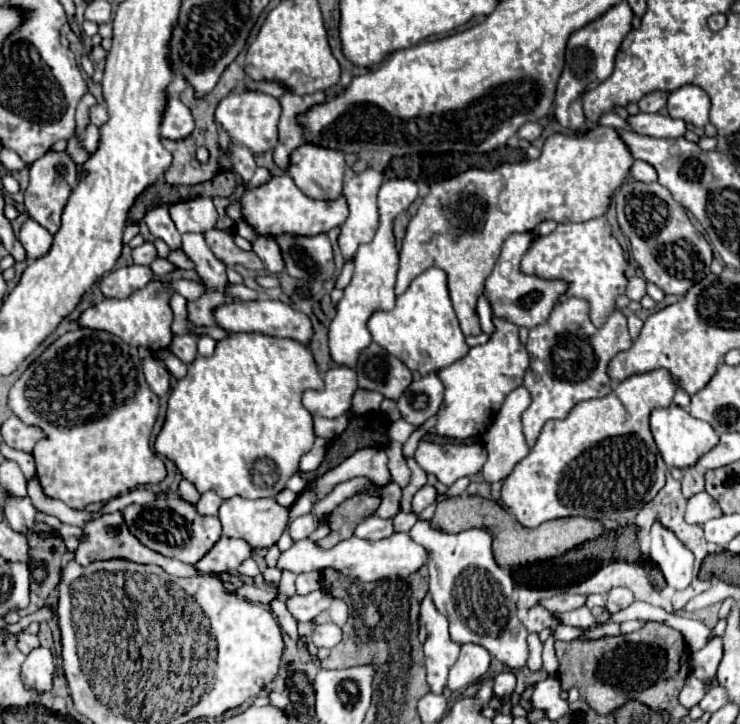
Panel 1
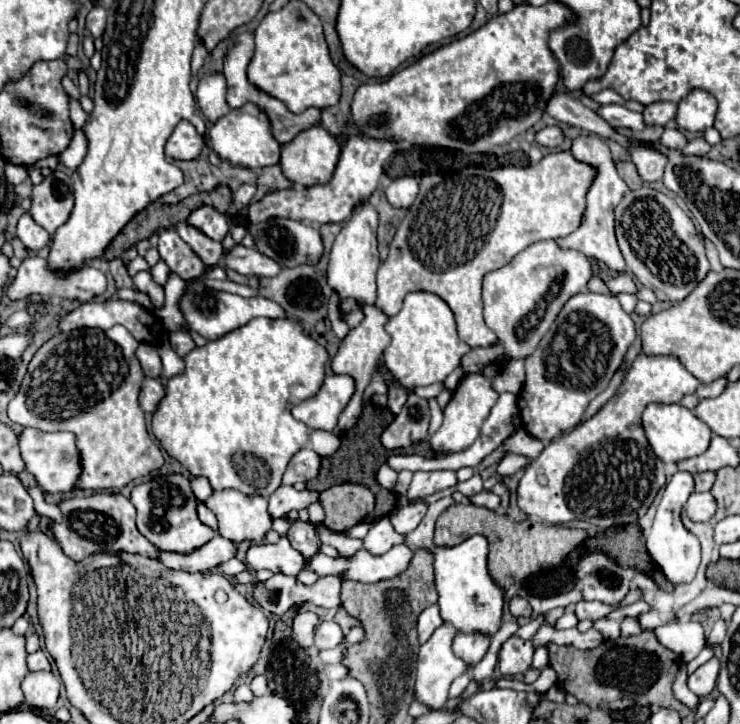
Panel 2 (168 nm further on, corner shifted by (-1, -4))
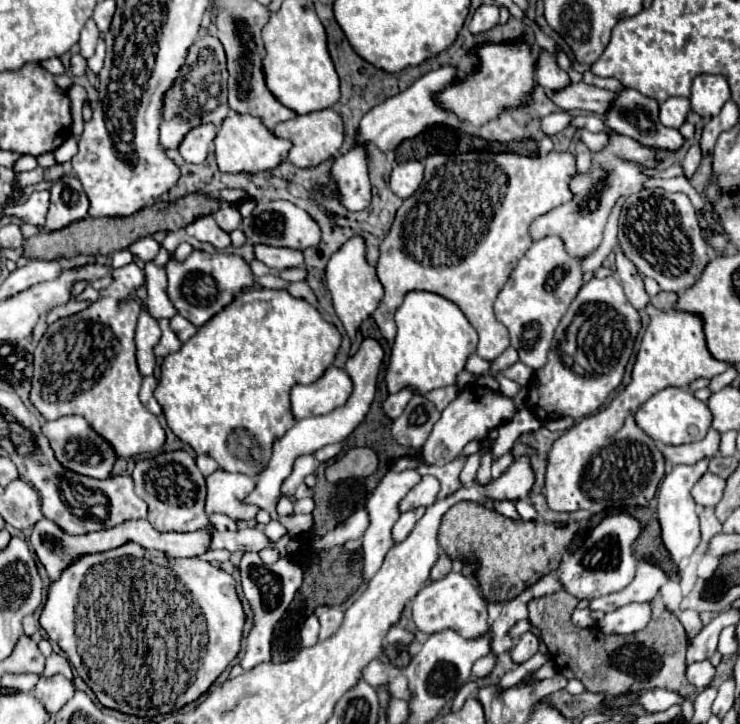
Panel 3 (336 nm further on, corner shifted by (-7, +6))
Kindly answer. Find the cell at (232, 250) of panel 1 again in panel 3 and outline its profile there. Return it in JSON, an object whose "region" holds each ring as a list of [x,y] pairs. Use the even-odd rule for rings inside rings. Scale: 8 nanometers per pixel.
{"region":[[[255,246],[255,258],[265,262],[273,270],[285,270],[303,266],[303,252],[301,250],[289,250],[289,248],[275,248],[275,246]]]}

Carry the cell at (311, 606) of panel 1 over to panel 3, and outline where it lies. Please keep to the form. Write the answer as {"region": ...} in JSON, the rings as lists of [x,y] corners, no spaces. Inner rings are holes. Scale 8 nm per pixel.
{"region":[[[313,614],[305,620],[305,626],[301,630],[301,644],[303,646],[313,646],[317,642],[317,636],[319,636],[319,620]]]}

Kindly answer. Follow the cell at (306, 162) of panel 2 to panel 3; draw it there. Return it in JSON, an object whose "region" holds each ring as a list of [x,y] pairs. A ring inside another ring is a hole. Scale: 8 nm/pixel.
{"region":[[[327,108],[321,112],[313,112],[307,116],[295,116],[291,120],[279,122],[273,128],[273,134],[293,142],[293,148],[289,152],[291,164],[295,164],[299,168],[311,168],[311,166],[317,166],[323,160],[331,158],[341,148],[341,144],[343,144],[343,122],[341,122],[341,116],[337,112]]]}

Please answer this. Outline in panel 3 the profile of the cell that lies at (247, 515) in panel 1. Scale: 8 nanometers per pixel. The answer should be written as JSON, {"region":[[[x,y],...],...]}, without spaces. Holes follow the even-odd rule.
{"region":[[[215,470],[207,478],[207,504],[205,512],[221,512],[233,520],[251,520],[259,512],[255,506],[245,506],[243,498],[255,488],[255,478],[245,474],[231,474]]]}

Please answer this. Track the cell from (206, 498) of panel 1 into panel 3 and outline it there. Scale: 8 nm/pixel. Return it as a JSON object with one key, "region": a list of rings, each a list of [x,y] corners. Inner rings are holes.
{"region":[[[201,454],[201,456],[197,456],[197,468],[201,470],[201,474],[203,474],[203,476],[209,476],[209,474],[211,474],[211,472],[215,472],[219,466],[217,466],[217,462],[215,462],[211,456]]]}

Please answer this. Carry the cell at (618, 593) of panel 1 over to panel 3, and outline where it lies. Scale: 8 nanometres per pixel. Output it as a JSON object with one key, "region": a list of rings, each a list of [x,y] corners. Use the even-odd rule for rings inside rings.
{"region":[[[615,514],[615,516],[605,516],[587,536],[583,546],[569,554],[565,562],[559,564],[557,574],[559,582],[563,584],[563,590],[569,594],[577,596],[579,600],[583,598],[599,598],[617,590],[623,590],[635,576],[637,560],[633,556],[633,542],[637,540],[641,532],[641,524],[635,516],[631,514]]]}

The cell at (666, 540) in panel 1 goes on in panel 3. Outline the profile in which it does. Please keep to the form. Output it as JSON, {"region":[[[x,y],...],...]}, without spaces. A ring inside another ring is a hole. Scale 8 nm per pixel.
{"region":[[[703,458],[693,466],[675,466],[671,474],[665,476],[659,490],[657,518],[661,522],[661,538],[675,562],[679,562],[685,556],[691,556],[691,552],[699,544],[699,516],[697,516],[697,504],[691,498],[691,488],[707,472],[707,464],[709,464],[709,458]]]}

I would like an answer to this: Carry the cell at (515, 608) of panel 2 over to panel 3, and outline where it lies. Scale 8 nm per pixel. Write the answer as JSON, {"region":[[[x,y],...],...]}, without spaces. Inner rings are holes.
{"region":[[[559,590],[551,596],[541,596],[529,602],[529,620],[541,630],[541,640],[547,644],[551,658],[565,678],[577,678],[589,692],[619,696],[627,692],[643,692],[651,688],[665,688],[681,696],[693,696],[695,686],[685,678],[685,650],[689,638],[679,618],[667,610],[661,596],[651,600],[649,624],[627,636],[607,636],[591,628],[579,628],[571,624],[571,612],[577,606],[577,598]]]}

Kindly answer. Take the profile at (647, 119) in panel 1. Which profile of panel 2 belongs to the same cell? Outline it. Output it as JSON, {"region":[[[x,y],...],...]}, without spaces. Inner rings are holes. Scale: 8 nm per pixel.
{"region":[[[617,104],[601,106],[599,116],[605,118],[615,128],[629,128],[629,130],[635,130],[635,132],[641,132],[641,130],[647,128],[647,124],[643,124],[643,116],[639,112],[627,110],[625,106],[617,106]]]}

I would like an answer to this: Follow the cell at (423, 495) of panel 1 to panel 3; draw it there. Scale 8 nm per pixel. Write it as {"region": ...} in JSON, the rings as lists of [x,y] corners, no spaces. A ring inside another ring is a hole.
{"region":[[[421,506],[421,508],[409,510],[409,512],[405,512],[405,514],[399,516],[399,520],[397,520],[395,526],[393,526],[393,534],[391,534],[391,538],[393,538],[395,544],[403,542],[403,540],[409,536],[409,532],[411,532],[413,526],[417,524],[417,520],[423,516],[423,512],[425,512],[425,508]]]}

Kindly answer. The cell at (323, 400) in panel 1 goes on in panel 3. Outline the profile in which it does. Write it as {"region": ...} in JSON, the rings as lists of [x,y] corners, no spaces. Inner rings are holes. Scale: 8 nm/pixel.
{"region":[[[329,366],[313,384],[295,384],[291,388],[291,412],[295,420],[317,414],[329,414],[343,406],[353,390],[353,382],[345,370]]]}

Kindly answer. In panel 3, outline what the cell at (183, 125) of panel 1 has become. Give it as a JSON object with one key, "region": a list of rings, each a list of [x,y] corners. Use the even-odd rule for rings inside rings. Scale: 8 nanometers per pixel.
{"region":[[[201,124],[201,126],[193,128],[179,146],[183,160],[193,162],[193,164],[203,162],[207,158],[207,154],[211,152],[211,144],[213,144],[215,136],[217,136],[217,128],[213,124]]]}

